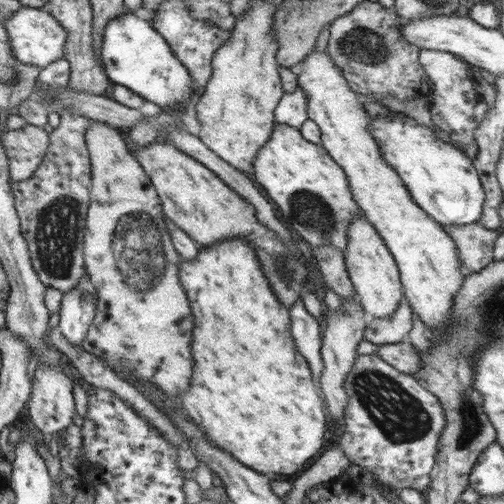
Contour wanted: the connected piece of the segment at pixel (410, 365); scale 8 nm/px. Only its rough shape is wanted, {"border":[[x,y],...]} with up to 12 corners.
{"border":[[408,339],[377,345],[376,354],[409,375],[422,368],[418,350]]}

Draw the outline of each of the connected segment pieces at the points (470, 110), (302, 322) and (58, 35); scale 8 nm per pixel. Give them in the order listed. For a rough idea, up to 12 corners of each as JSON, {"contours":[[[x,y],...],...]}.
{"contours":[[[441,50],[420,54],[434,83],[431,119],[460,146],[488,104],[468,63]],[[302,298],[289,315],[296,350],[306,358],[313,378],[324,368],[320,322]],[[22,6],[6,18],[20,64],[65,59],[69,34],[49,12]]]}

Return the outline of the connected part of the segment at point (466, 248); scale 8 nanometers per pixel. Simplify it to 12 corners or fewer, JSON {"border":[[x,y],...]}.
{"border":[[479,223],[445,226],[462,268],[481,271],[494,260],[500,230]]}

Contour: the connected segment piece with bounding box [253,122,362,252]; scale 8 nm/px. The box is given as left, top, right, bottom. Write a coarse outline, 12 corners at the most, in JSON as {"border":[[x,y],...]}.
{"border":[[275,122],[254,182],[314,246],[362,213],[344,169]]}

